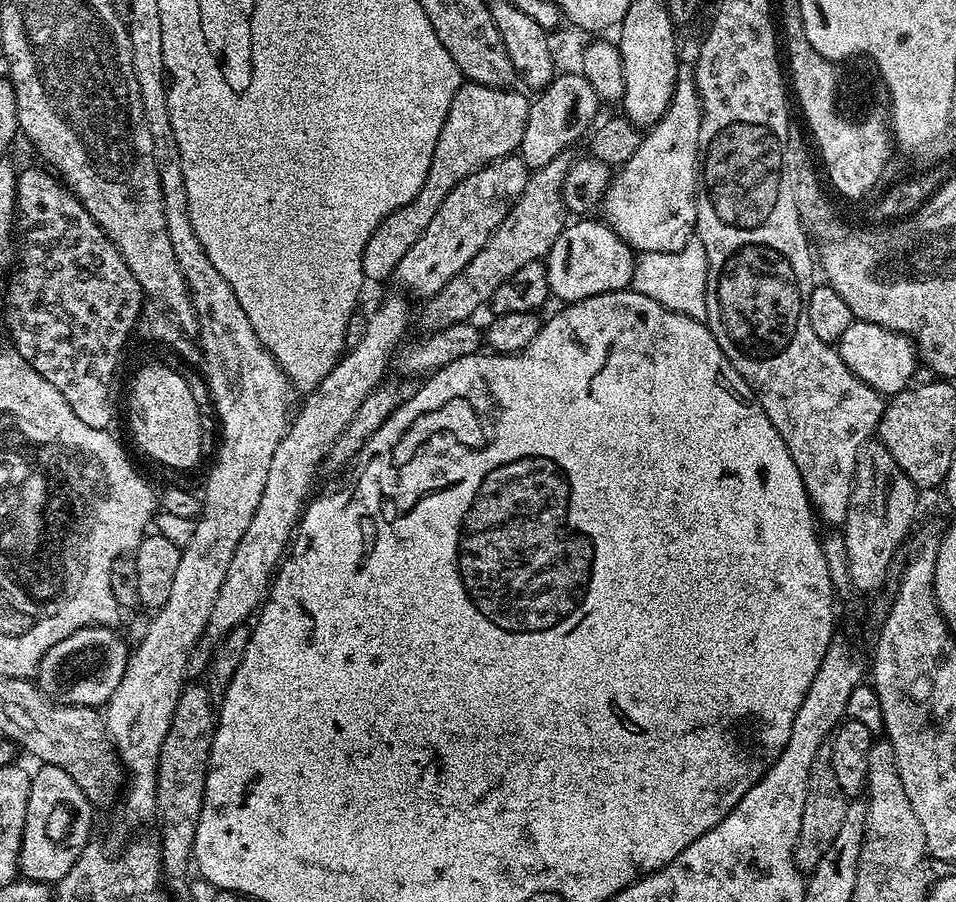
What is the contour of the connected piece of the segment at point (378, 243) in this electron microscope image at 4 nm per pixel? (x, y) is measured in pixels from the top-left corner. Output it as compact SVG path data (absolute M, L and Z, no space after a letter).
M471 82L461 83L446 114L446 122L442 122L442 134L438 134L434 158L422 190L418 190L416 197L406 202L406 206L387 216L374 230L370 242L366 242L366 250L362 250L365 281L384 280L387 276L389 279L395 273L406 250L410 250L410 246L422 238L422 230L430 226L430 218L438 214L438 206L446 202L446 194L450 194L458 182L498 158L513 155L519 149L526 130L530 100L523 96L523 91L512 91L511 87L491 88Z

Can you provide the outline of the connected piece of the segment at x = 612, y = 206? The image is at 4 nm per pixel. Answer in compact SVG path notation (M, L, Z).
M681 67L676 73L676 85L674 86L674 94L670 98L670 106L666 110L666 114L662 114L662 118L657 124L651 125L643 133L638 150L634 150L634 158L630 158L625 164L619 165L618 171L613 175L611 184L608 185L604 202L602 205L603 223L613 228L620 237L627 242L637 253L646 252L677 252L682 250L682 246L686 246L686 242L693 239L694 229L696 226L696 189L698 187L698 165L700 163L700 124L704 121L704 114L700 110L700 91L696 88L696 74L691 67Z

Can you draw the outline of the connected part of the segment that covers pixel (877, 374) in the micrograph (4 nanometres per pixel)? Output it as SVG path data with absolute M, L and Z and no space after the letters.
M853 319L852 325L838 342L838 351L850 371L885 398L891 398L909 387L913 383L916 364L918 368L916 346L909 337L865 320Z

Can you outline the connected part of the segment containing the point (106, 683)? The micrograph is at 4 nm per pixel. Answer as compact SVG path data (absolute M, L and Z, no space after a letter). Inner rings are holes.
M108 626L79 628L74 634L54 642L40 663L40 691L57 704L80 704L95 709L107 705L124 673L121 661L116 661L120 656L120 640L112 631ZM108 656L112 660L108 660Z

